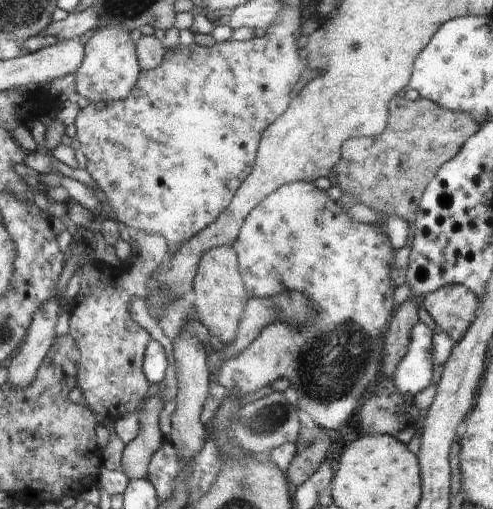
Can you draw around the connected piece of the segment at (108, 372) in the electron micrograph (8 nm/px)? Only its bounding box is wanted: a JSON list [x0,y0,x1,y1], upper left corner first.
[69,231,169,422]

